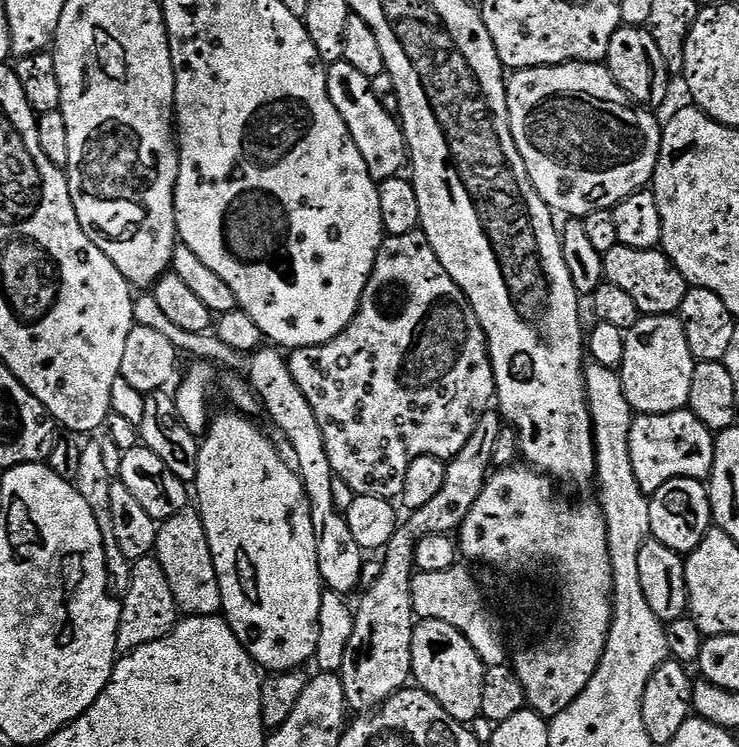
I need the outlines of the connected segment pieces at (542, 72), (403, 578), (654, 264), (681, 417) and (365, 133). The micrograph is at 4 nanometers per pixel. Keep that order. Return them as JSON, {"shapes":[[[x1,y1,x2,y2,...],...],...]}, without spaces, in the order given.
{"shapes":[[[573,62,571,64,554,64,551,68,521,68,513,71,506,80,508,86,508,113,510,114,510,130,514,134,514,142,526,162,526,170,530,174,530,182,538,190,538,194,553,213,561,214,565,212,568,218,585,218,592,212,606,211,621,204,628,196,635,192,647,189,653,183,656,175,656,163,660,157,660,137,662,135,661,121,656,121,656,116,652,111,644,106,637,106,628,95,614,82,614,78,608,73,607,67,603,63,581,64]],[[489,410,481,416,479,424,466,446,462,448,454,459,447,463,446,480,442,484,442,489,439,490,438,496,433,501,428,502,426,506,420,509,413,509,408,514,408,520,399,523,394,538,390,540,384,549,386,558,382,573,379,574,372,588,363,596,360,604,357,603,354,633,351,635,345,661,340,671,348,706,353,713,370,714,383,705,385,701,389,700,394,693,400,692,401,689,409,685,412,674,413,630,416,625,416,615,413,610,412,578,416,573,417,544,424,537,455,533,464,524,491,473,494,450,502,426,504,427,504,420,499,411]],[[618,243,612,250,604,254,603,258,605,281,626,290,626,294,630,294,630,298,634,298,634,302,638,302,638,310,641,314,646,316,670,316,679,313,690,285,686,277,675,268,670,257,664,255,663,251,655,248,631,248]],[[690,410,657,416,640,414,633,419,630,458,634,462,634,476,646,493,654,494,663,484,678,478,707,481,712,475,715,454,716,436]],[[344,59,327,65,326,71,330,102,334,102,338,114,342,114,342,122,346,122,350,138,354,138,354,146,358,146,358,154,362,154,370,174,377,182,401,175,410,164,404,130,399,119,372,89,372,81,358,74,358,70,354,70,354,66]]]}

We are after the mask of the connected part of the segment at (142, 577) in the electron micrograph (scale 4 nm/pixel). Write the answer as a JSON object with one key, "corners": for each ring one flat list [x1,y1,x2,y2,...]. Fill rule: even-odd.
{"corners":[[155,555,143,556,132,565,132,577,128,592,122,597,118,622,117,649,124,654,134,654,138,646,160,641,172,633,178,623,176,599,166,582,166,570,157,562]]}

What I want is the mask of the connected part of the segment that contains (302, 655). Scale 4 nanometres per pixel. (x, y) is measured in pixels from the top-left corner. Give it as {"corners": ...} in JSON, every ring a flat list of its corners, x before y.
{"corners":[[236,410,229,413,217,420,215,417,200,440,198,474,194,481,194,500,200,503,200,521,206,530,220,583,222,616,261,669,269,668,267,671,272,674,295,672,316,655,318,614,326,591,318,570,312,507,299,471,280,457,271,438,247,415]]}

